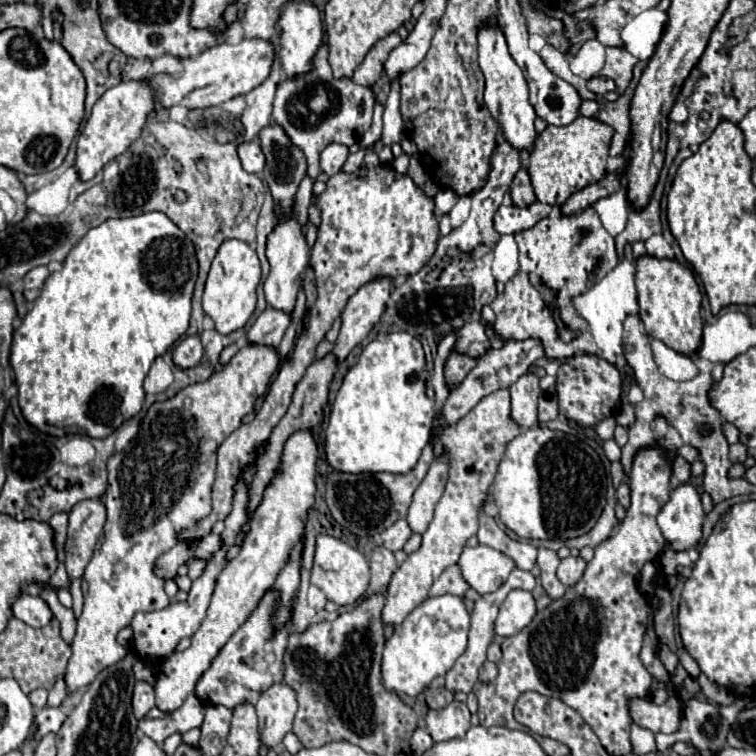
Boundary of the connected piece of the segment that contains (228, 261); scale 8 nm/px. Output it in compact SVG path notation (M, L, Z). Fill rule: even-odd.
M237 239L225 241L213 259L203 293L203 311L213 319L215 329L221 335L229 335L249 321L257 305L259 283L261 283L261 263L255 249Z

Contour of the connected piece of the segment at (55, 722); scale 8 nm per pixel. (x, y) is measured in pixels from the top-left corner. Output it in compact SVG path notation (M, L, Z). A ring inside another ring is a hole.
M43 707L35 717L35 727L31 731L31 737L35 741L41 741L41 737L45 737L47 733L57 733L65 717L67 715L61 711L61 707Z

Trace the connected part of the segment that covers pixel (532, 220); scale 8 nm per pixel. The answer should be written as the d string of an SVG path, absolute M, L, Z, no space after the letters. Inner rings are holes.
M535 201L529 207L517 207L513 203L503 203L495 213L495 231L501 235L515 235L521 229L531 229L541 217L552 214L554 207Z

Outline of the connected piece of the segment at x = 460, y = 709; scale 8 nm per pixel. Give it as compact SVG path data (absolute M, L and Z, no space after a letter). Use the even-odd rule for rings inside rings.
M453 701L445 709L427 713L427 731L433 741L447 741L463 737L471 727L471 713L465 703Z

